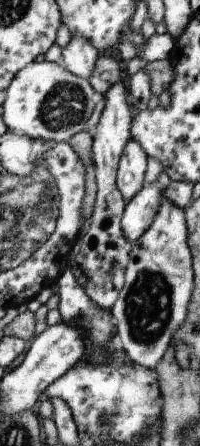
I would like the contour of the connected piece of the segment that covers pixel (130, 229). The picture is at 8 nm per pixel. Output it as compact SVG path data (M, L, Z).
M154 186L143 187L126 205L122 225L131 243L135 244L135 241L141 239L147 229L155 223L163 201L163 192L164 187L162 189Z

